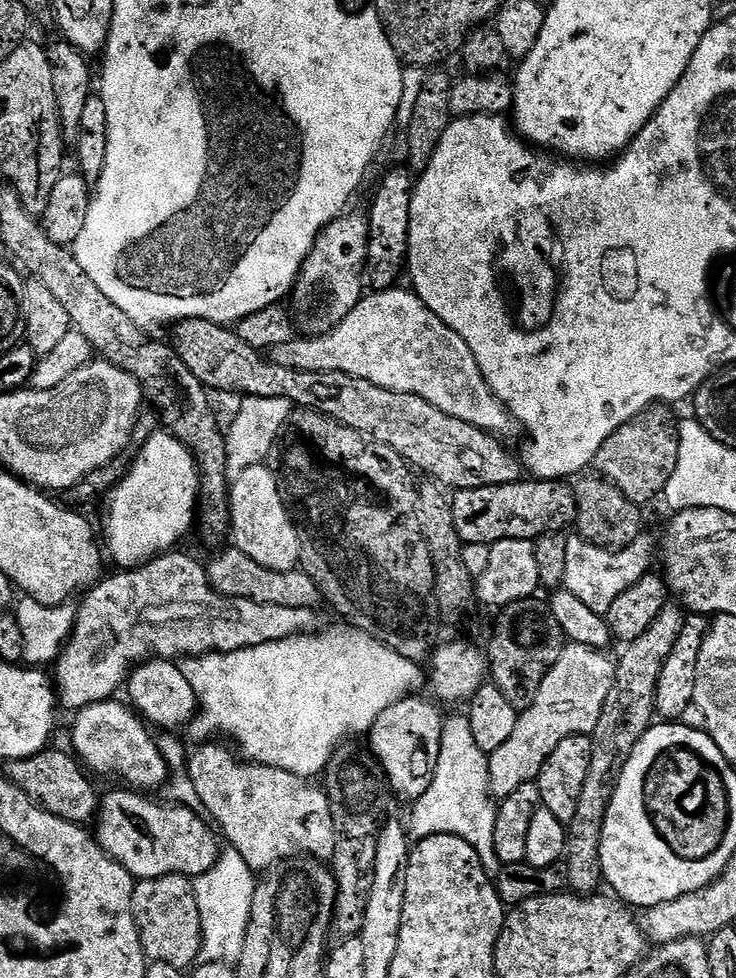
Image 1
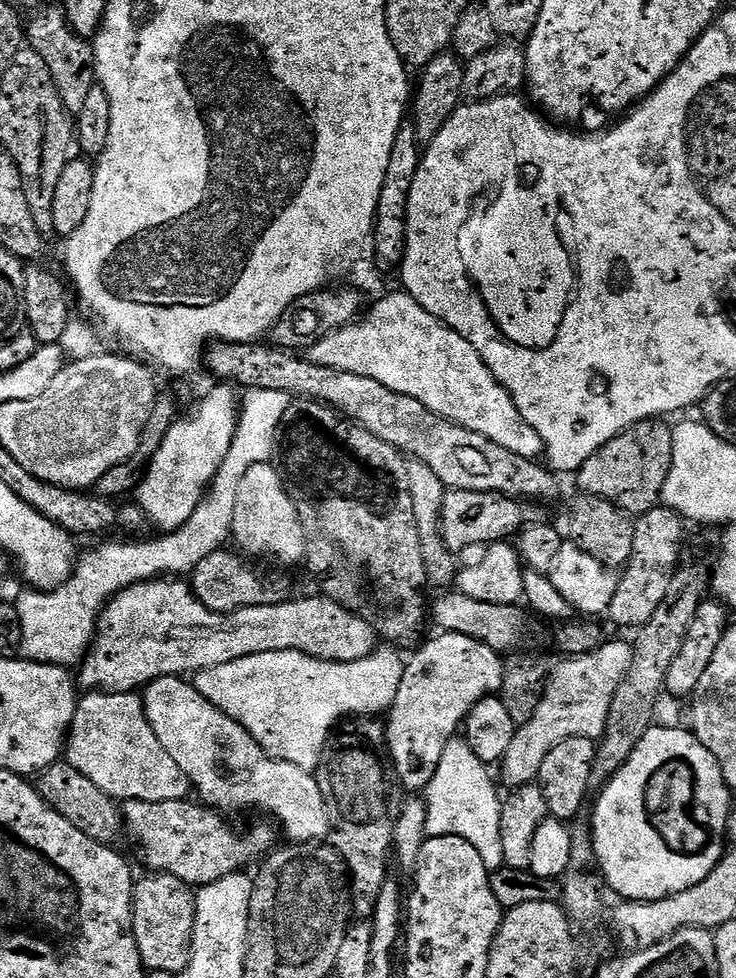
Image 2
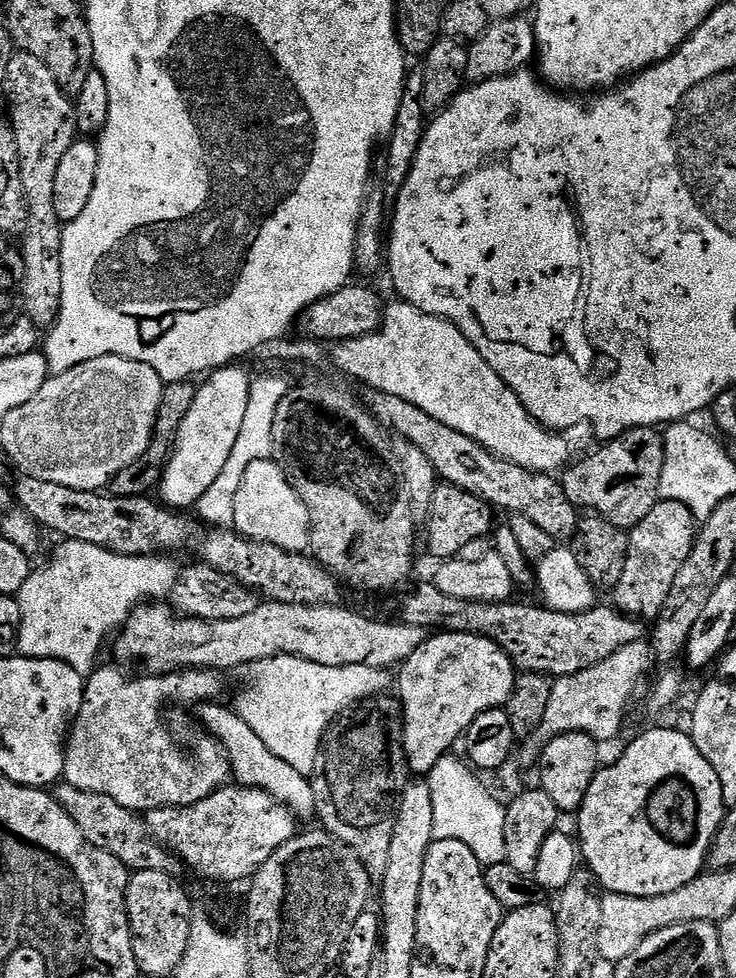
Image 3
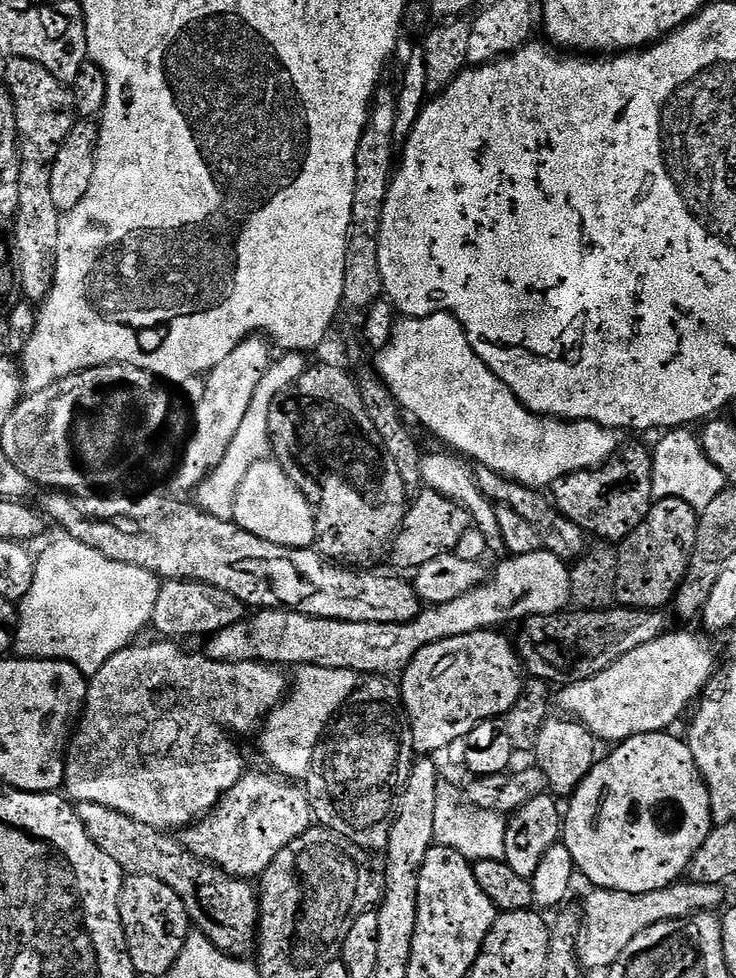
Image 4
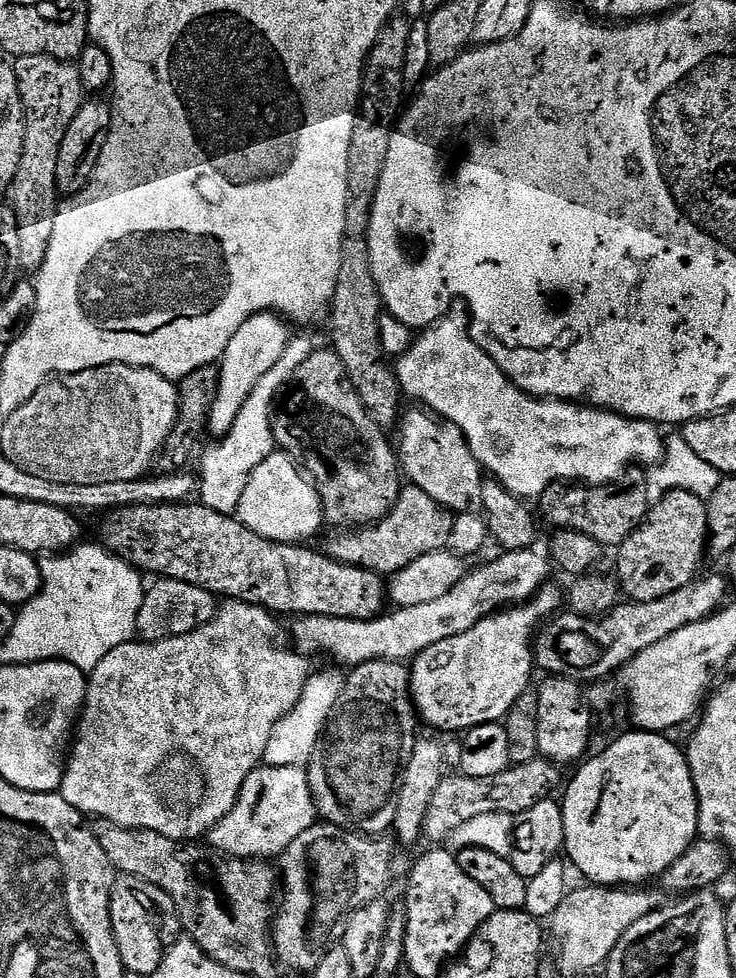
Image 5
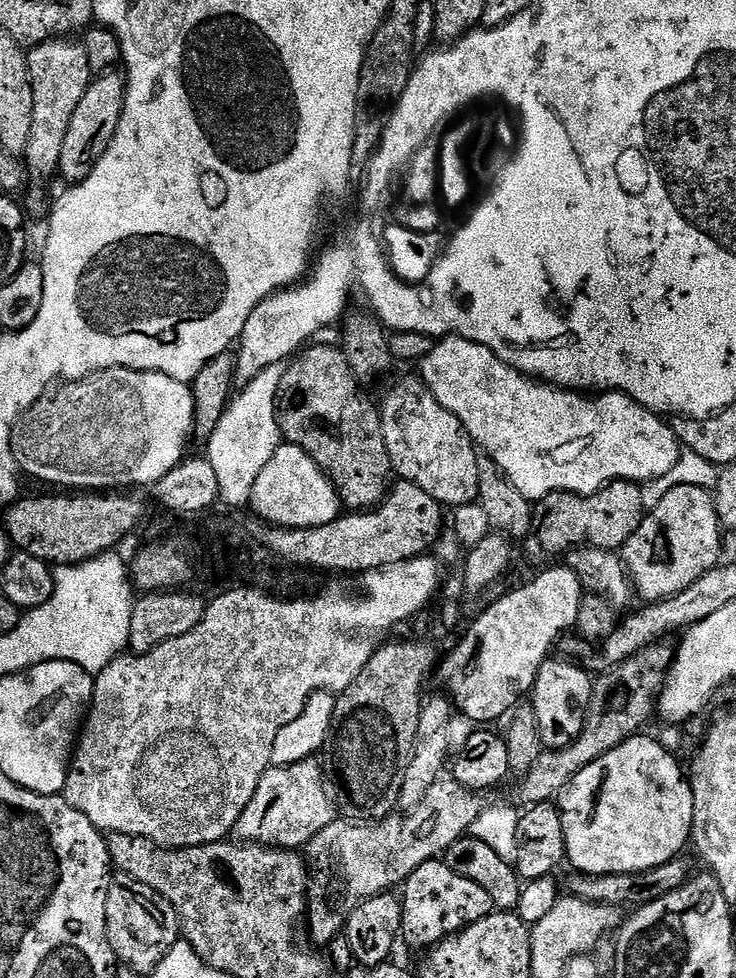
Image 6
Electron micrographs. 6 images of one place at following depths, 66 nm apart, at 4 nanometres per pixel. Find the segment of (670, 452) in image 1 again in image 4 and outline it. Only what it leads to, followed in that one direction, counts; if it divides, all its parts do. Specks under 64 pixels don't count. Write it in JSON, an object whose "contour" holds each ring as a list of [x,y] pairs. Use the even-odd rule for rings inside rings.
{"contour":[[[627,444],[599,468],[572,472],[550,486],[550,499],[556,509],[589,537],[604,542],[621,542],[627,538],[643,522],[654,503],[651,490],[653,453],[640,444]]]}

